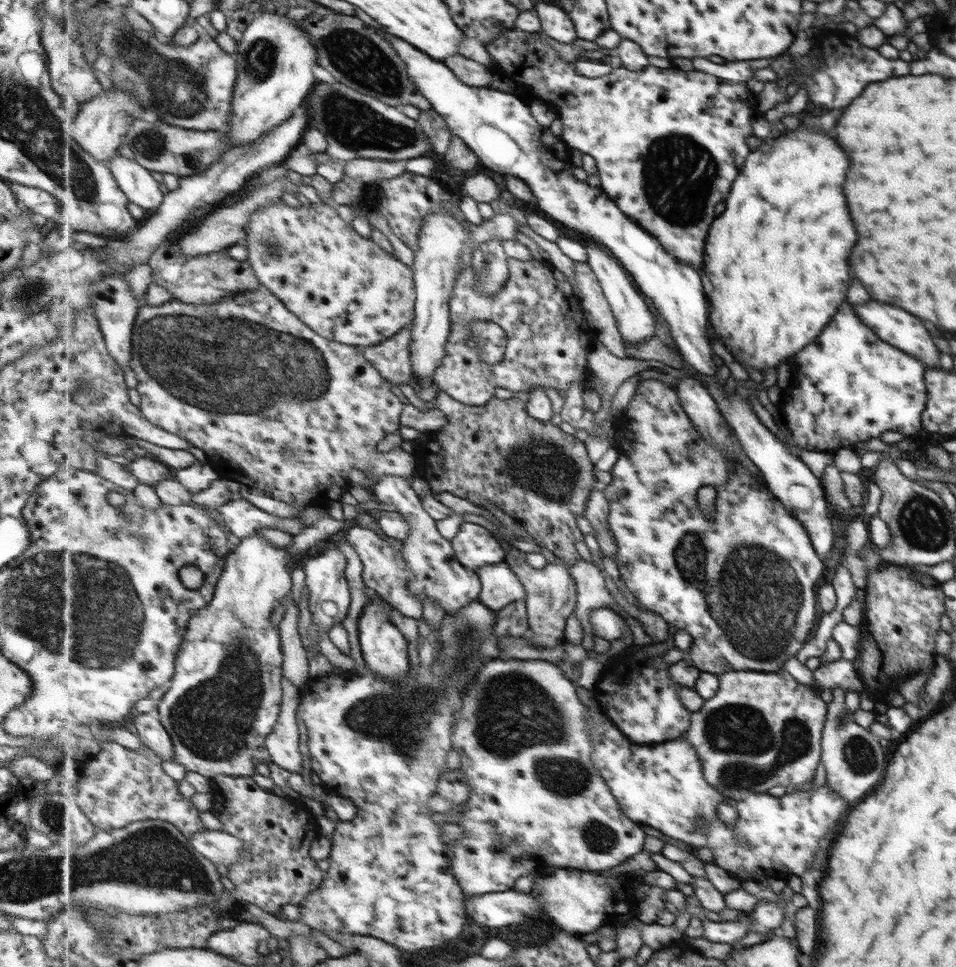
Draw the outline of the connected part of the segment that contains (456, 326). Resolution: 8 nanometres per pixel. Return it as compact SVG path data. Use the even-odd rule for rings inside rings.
M508 257L510 267L510 278L500 294L488 296L478 290L478 281L475 272L470 265L458 276L457 291L454 297L451 315L452 331L450 340L446 346L446 358L433 378L433 383L455 400L471 406L487 405L493 397L497 388L507 389L513 393L518 393L535 387L552 387L560 393L571 389L573 382L579 382L583 376L594 374L590 368L590 354L593 352L593 340L583 340L583 350L581 350L581 340L569 340L569 332L573 330L567 326L569 312L575 310L579 314L579 300L575 296L574 286L567 280L563 272L556 270L547 262L527 259L519 260ZM478 320L487 320L499 324L505 329L508 336L508 347L504 359L496 364L487 364L479 358L479 350L473 344L467 342L467 334L470 332L470 324Z

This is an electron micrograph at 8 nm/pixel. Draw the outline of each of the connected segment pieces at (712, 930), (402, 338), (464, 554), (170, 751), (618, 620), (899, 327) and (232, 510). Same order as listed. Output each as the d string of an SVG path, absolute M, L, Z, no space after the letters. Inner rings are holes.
M742 912L737 916L737 920L733 921L721 921L709 919L703 923L703 938L709 940L709 942L723 943L731 946L733 942L741 940L747 932L749 932L749 926L751 926L751 920L749 920L749 912Z
M414 322L389 340L365 347L362 351L390 383L405 390L407 382L414 376L410 351L413 325Z
M467 518L467 522L452 541L455 554L465 568L477 572L479 568L505 560L505 548L491 531L493 530L487 530L483 522Z
M141 714L134 722L145 745L154 750L163 761L176 760L173 739L160 719L154 718L154 714Z
M598 608L590 614L589 620L593 633L596 636L613 642L619 638L633 638L633 630L629 628L627 620L616 614L612 609Z
M867 302L863 306L853 306L855 308L856 315L859 316L863 323L865 323L877 336L879 336L887 344L893 345L895 348L901 349L909 356L913 356L915 359L922 361L929 368L935 366L937 360L939 360L939 352L931 340L931 336L927 334L925 326L911 314L903 312L901 308L895 308L895 306L889 306L889 304L879 304L879 302Z
M247 499L231 500L217 510L225 525L239 540L253 536L258 529L268 528L273 524L271 514L253 506Z

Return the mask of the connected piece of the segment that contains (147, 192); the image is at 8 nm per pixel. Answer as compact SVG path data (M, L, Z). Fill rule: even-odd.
M119 154L107 165L114 173L120 187L130 198L131 203L140 206L145 212L162 206L165 195L157 187L159 182L151 176L148 168L136 160L129 160Z

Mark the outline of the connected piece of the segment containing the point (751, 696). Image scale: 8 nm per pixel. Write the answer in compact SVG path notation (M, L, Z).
M725 672L718 676L720 687L712 699L691 715L686 738L702 760L707 782L728 799L743 800L747 794L761 794L773 786L805 784L812 780L820 761L820 738L825 720L825 701L821 702L811 687L799 684L787 672Z

